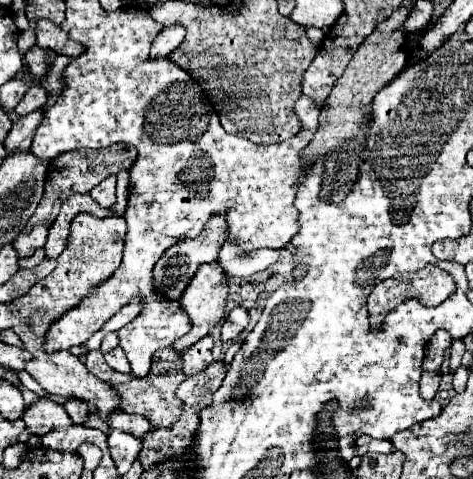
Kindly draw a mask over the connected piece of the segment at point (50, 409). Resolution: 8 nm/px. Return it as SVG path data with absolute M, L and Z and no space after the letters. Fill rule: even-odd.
M47 397L37 399L31 403L31 427L27 427L29 433L33 435L45 435L51 429L57 427L69 427L73 421L65 413L65 409L57 403L53 403Z

